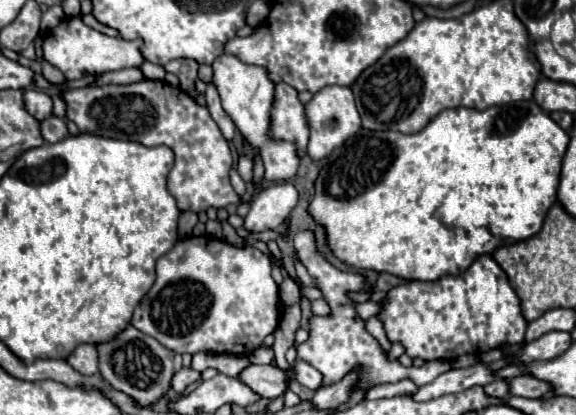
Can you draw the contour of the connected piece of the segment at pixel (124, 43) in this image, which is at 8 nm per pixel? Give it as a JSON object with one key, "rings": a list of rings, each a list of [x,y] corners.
{"rings":[[[65,18],[55,30],[51,30],[43,40],[43,58],[59,68],[67,80],[79,80],[87,74],[101,74],[121,68],[139,66],[143,62],[143,56],[139,52],[141,40],[123,40],[123,38],[111,38],[107,34],[101,34],[81,22],[81,18]]]}

